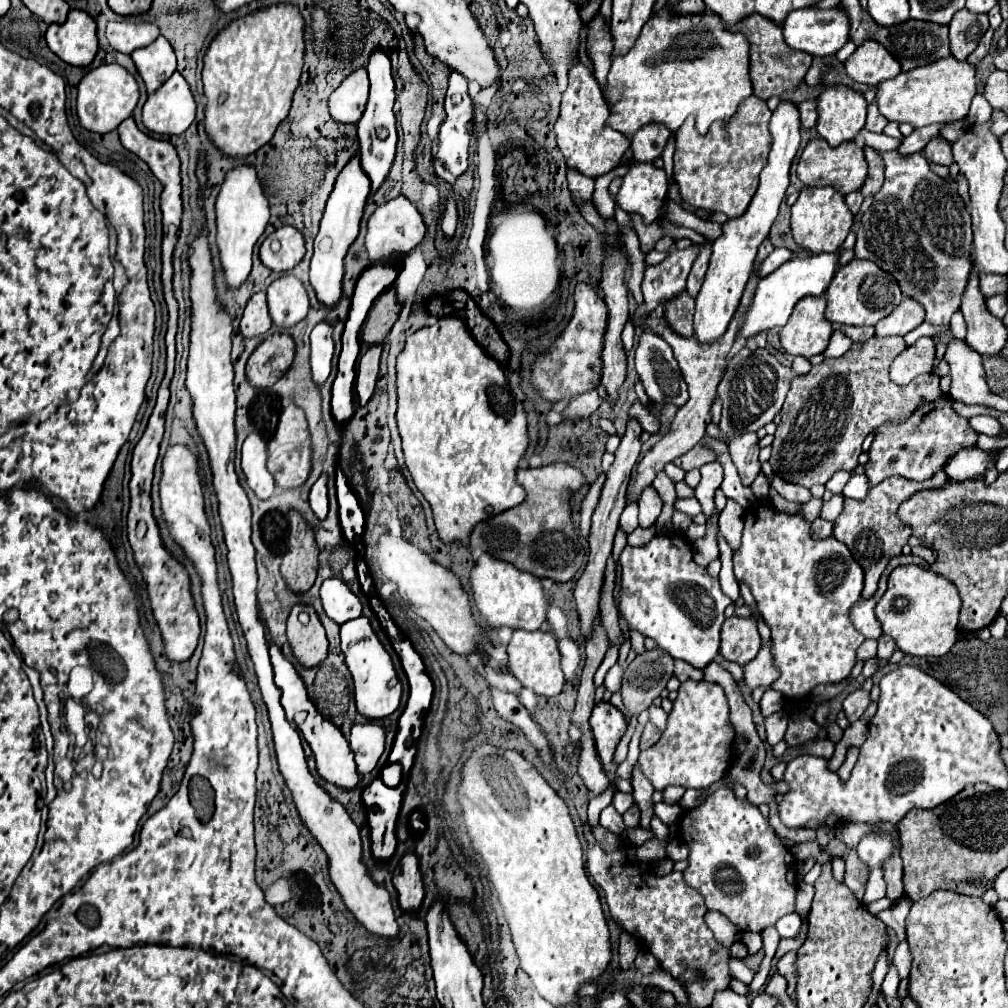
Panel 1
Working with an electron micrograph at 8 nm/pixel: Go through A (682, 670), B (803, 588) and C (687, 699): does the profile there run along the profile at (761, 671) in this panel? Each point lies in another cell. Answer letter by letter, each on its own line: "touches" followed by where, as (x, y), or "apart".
A: apart
B: touches (773, 665)
C: apart

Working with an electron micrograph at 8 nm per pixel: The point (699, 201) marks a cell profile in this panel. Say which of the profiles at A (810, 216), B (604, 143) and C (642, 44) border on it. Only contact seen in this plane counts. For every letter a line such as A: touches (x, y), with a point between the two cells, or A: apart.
A: apart
B: apart
C: touches (714, 122)

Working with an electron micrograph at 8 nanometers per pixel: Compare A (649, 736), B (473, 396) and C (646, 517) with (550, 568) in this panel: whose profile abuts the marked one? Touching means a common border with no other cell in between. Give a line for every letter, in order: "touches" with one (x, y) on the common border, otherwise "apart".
A: apart
B: touches (503, 510)
C: apart

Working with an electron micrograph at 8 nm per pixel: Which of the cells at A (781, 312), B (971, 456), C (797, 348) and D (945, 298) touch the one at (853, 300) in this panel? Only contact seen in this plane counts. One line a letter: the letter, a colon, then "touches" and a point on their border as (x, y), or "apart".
A: touches (831, 279)
B: apart
C: touches (824, 312)
D: touches (883, 270)

